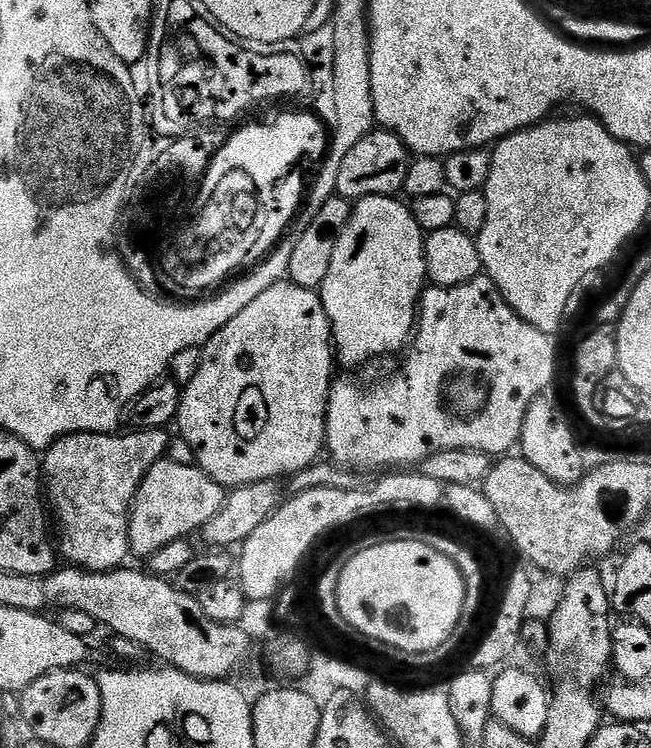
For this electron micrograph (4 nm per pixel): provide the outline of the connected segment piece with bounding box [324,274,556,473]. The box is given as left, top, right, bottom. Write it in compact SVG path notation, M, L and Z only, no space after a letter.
M486 274L476 276L469 284L463 284L457 288L429 287L421 299L418 309L418 327L415 329L414 339L407 349L408 357L405 358L400 372L394 373L384 385L376 384L373 388L359 388L356 384L333 383L332 392L328 396L328 421L324 431L326 452L327 455L332 455L329 456L331 463L345 470L355 470L360 473L368 472L371 468L408 470L420 465L426 458L430 458L430 454L438 454L442 450L482 450L487 456L493 458L500 458L511 453L520 443L526 410L534 403L537 396L548 390L552 379L556 376L556 348L552 345L552 340L553 337L549 333L538 330L525 322L509 306L496 283Z

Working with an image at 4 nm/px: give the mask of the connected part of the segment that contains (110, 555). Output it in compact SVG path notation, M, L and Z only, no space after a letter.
M160 426L156 428L144 428L141 432L128 432L125 436L121 434L108 434L103 438L98 438L94 432L79 432L62 437L61 440L54 441L42 456L42 480L46 485L46 496L50 501L50 508L56 511L56 520L60 523L60 544L58 540L58 552L61 557L64 556L69 565L83 569L86 572L112 572L115 568L121 567L125 563L124 559L129 559L130 549L128 547L128 515L132 512L132 503L136 497L136 492L140 489L140 484L146 478L149 470L156 465L159 460L165 459L170 443L170 436L167 436L165 429Z

